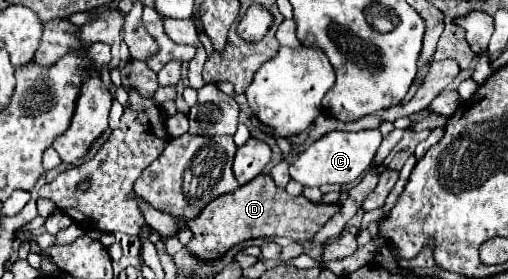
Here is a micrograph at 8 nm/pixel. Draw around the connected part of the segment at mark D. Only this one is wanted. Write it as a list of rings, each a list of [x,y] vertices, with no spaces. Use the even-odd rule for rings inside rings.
[[[261,173],[249,183],[241,185],[237,191],[213,199],[195,219],[187,223],[195,234],[187,249],[199,255],[201,259],[219,259],[233,245],[251,237],[277,235],[289,237],[293,241],[311,241],[313,235],[339,211],[341,211],[339,205],[331,203],[315,205],[303,197],[291,197],[289,201],[289,193],[285,189],[277,189],[275,181],[269,175]]]

